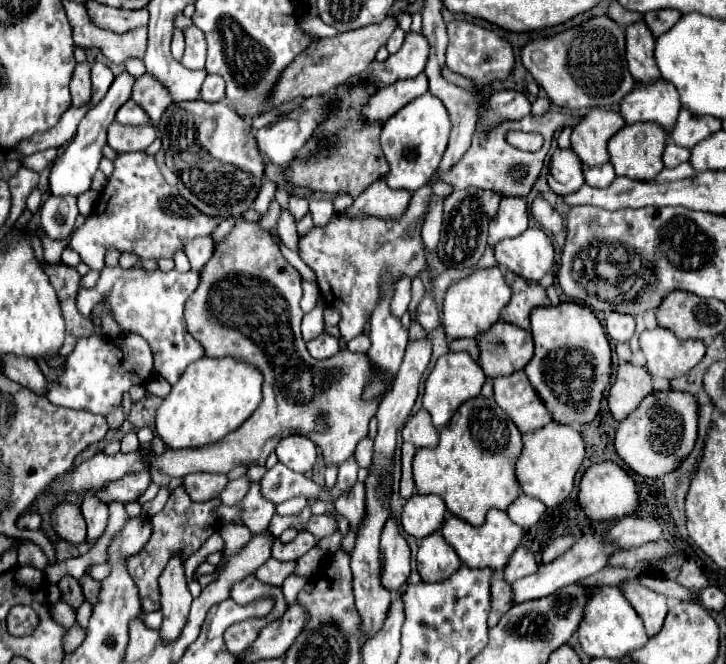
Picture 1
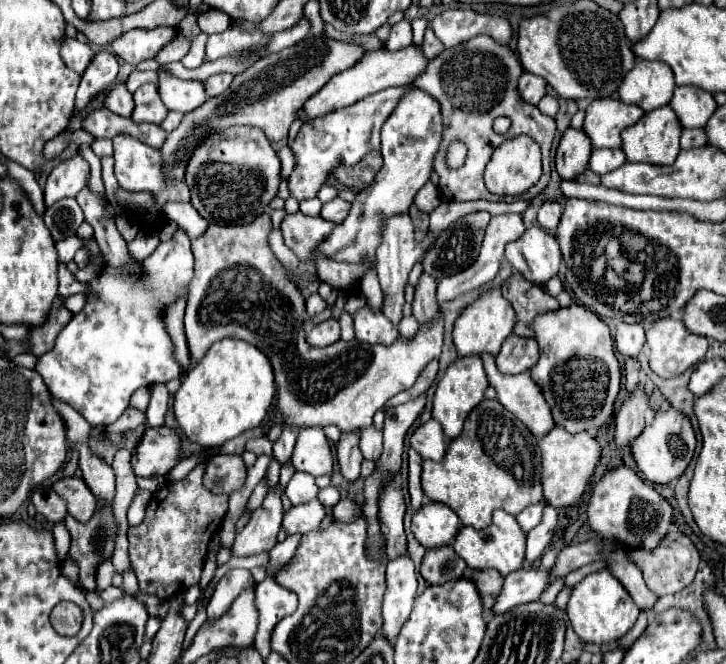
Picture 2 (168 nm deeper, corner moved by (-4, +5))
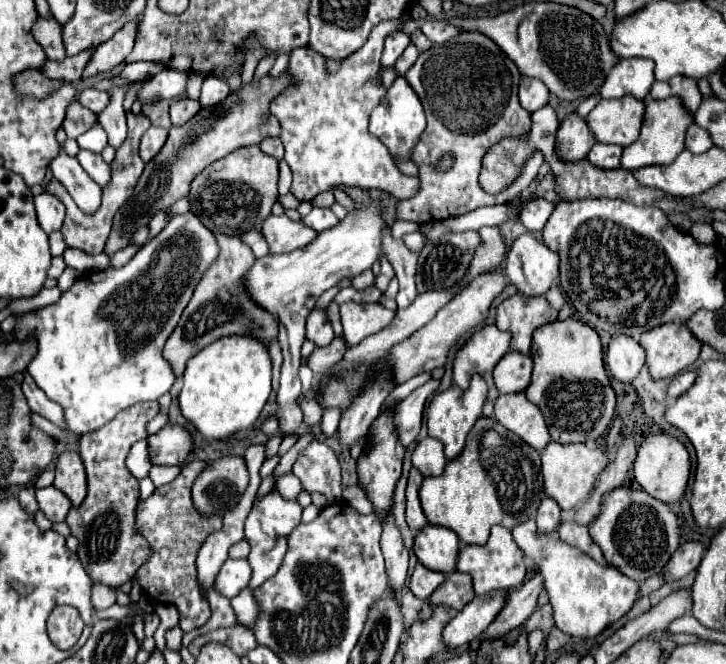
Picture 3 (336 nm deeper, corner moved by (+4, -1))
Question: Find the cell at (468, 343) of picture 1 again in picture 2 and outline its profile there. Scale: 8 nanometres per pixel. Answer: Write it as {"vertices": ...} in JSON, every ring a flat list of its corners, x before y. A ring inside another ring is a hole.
{"vertices":[[482,357,482,361,490,385,498,391,498,401,516,419,520,419,534,437,542,439,546,433,550,433,554,429,552,413,530,373,524,371,518,375,504,375,498,371,494,357]]}

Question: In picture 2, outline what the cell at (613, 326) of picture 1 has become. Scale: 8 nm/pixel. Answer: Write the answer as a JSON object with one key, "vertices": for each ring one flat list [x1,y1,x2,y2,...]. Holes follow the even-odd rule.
{"vertices":[[622,323,618,325,616,329,616,349,624,355,624,357,638,357,642,347,644,347,644,329,642,325,634,323,634,325,628,325,628,323]]}

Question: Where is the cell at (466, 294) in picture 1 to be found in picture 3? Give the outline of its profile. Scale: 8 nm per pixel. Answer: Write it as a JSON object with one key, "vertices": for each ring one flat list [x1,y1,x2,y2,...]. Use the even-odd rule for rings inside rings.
{"vertices":[[486,325,478,329,454,355,454,383,468,389,470,377,474,373,482,375,484,371,492,371,494,365,508,353,508,343,508,331,500,331,496,325]]}

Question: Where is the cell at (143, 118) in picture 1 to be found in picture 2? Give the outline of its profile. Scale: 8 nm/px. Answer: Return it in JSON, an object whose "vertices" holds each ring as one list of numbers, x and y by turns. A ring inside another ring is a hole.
{"vertices":[[116,83,104,99,104,107,120,117,130,117,132,105,134,105,134,99,132,99,132,93,126,89,126,83],[126,109,130,109,130,111,126,111]]}

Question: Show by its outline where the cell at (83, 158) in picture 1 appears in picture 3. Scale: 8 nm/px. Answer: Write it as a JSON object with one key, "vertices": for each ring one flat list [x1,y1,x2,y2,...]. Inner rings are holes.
{"vertices":[[44,191,44,193,34,197,34,207,36,207,38,223,46,233,62,227,64,203,60,199,56,199,54,195,48,195,48,191]]}

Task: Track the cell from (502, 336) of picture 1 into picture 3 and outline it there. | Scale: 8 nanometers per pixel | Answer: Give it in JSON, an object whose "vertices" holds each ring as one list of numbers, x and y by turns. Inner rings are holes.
{"vertices":[[510,351,494,367,494,383,500,393,518,393,528,387,530,373,532,373,530,355,516,355,516,351]]}

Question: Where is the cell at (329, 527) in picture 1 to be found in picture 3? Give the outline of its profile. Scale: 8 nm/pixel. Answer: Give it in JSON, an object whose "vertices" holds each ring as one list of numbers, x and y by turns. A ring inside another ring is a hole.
{"vertices":[[268,493,262,501,258,501,248,519,246,519,246,541,250,543,250,567,252,567,252,589,260,587,266,579,270,579,282,563,286,551,286,537,302,523,302,505,298,501,284,501,280,493]]}

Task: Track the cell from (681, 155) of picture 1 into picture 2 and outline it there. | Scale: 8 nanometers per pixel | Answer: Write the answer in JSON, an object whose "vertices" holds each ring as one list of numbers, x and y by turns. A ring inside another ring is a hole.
{"vertices":[[684,129,682,139,680,139,680,147,682,149,692,149,692,147,702,147,708,143,706,131,704,129]]}

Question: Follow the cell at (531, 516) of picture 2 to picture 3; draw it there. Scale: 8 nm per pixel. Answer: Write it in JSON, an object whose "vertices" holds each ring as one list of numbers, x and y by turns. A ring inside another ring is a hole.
{"vertices":[[528,519,512,529,512,537,522,553,534,561,544,575,550,605,554,607,554,621,560,631,578,639,596,639,604,629,622,619,636,601,638,583,616,571,614,567,602,567,582,551,566,545,550,535,536,531,534,519]]}

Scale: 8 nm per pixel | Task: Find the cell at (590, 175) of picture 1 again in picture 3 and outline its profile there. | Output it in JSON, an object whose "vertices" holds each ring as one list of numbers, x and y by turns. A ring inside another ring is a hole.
{"vertices":[[594,143,594,147,590,149,586,159,594,167,600,167,600,169,618,169,620,167,620,155,622,155,622,149,618,145]]}

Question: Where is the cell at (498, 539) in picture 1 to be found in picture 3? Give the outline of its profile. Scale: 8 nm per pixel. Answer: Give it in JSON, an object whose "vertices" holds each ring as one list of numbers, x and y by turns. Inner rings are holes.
{"vertices":[[500,525,492,527,492,533,486,545,480,545,480,547,462,545,460,547,460,559,456,561,456,571,472,575,476,595,484,595,496,589,516,589,524,583,524,577,526,577,526,565,524,565,524,555,520,547,516,547,510,531]]}

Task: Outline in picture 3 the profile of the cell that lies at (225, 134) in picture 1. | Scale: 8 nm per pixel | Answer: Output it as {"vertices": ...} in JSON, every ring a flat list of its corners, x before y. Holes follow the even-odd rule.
{"vertices":[[248,145,248,147,240,147,232,153,228,153,224,159,218,159,216,163,212,163,210,167,206,167,200,175,196,175,196,179,190,185,190,211,196,213,196,217,204,223,204,227,208,227,212,233,222,233,222,235,242,235,250,229,258,229,264,219,270,215,272,205,278,199,278,161,266,153,262,153,262,149,258,145]]}

